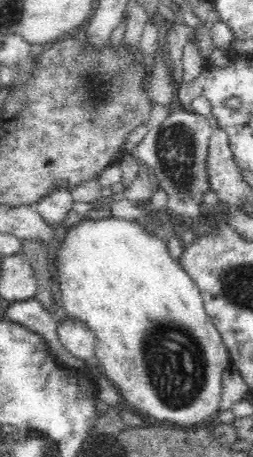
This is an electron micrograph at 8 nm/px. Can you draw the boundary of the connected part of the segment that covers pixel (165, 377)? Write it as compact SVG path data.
M105 217L100 219L85 219L67 228L59 241L59 246L52 250L52 267L57 269L59 287L61 289L61 299L65 316L82 321L94 334L97 340L94 349L95 367L89 367L94 377L105 375L117 385L121 399L125 399L129 405L139 409L141 413L149 415L153 419L161 422L168 422L179 427L195 425L201 421L207 421L217 409L222 399L222 377L224 371L230 366L227 348L222 343L219 330L215 324L207 317L202 295L192 280L192 277L181 267L177 259L169 254L165 240L161 240L151 231L147 231L143 223L127 221L127 219L115 219Z

